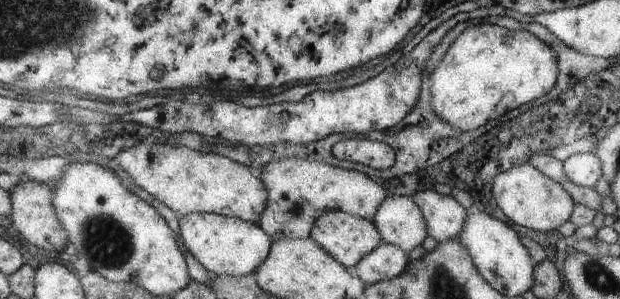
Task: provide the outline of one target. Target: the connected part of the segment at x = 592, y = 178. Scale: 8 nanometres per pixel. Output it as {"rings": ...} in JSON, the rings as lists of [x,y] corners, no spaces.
{"rings":[[[577,153],[562,161],[564,176],[582,187],[593,187],[602,170],[597,156],[592,153]]]}

